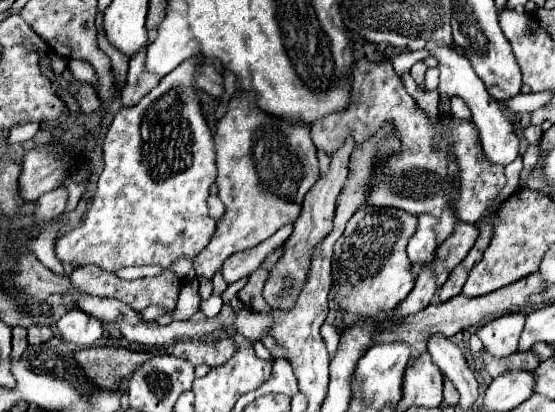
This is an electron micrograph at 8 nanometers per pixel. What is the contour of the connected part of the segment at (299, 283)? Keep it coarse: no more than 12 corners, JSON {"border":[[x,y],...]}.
{"border":[[353,137],[303,199],[301,215],[263,297],[289,309],[303,289],[313,247],[331,231]]}

